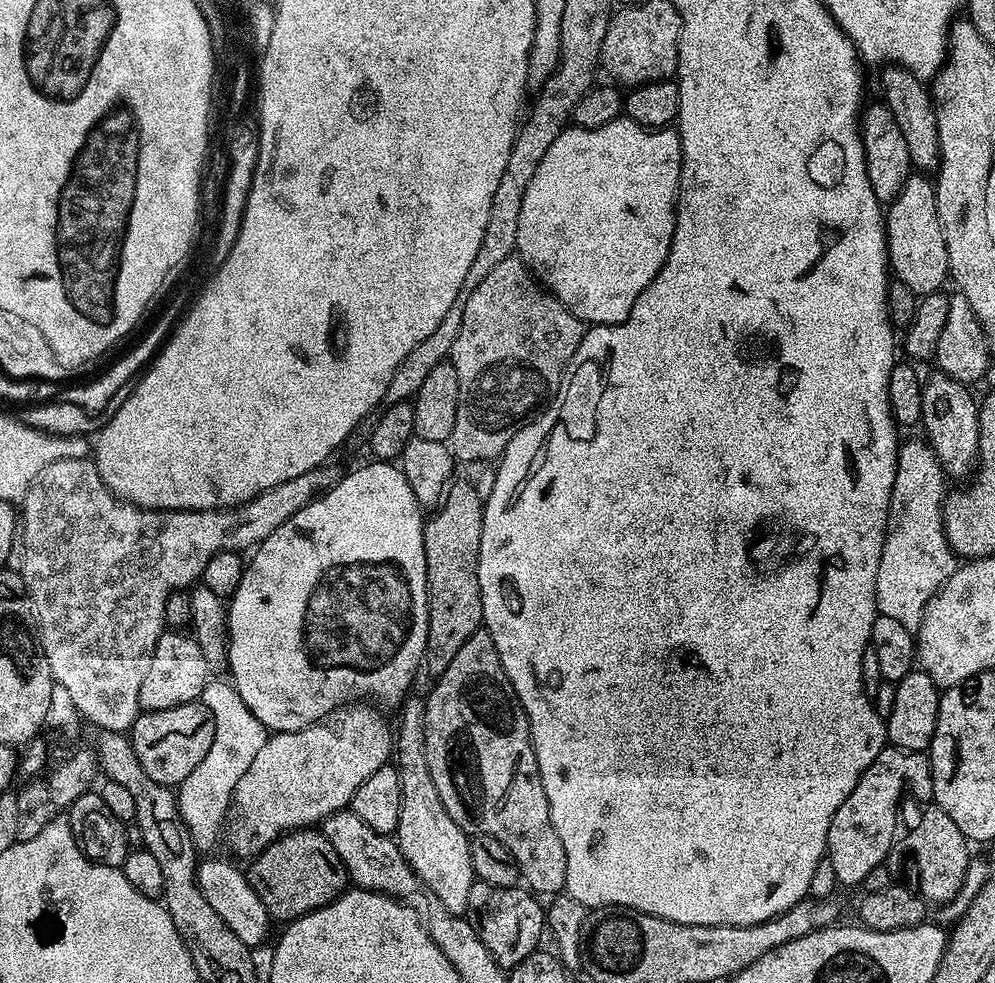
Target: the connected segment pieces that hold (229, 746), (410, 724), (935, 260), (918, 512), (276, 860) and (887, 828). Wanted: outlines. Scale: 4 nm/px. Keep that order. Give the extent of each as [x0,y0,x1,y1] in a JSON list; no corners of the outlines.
[[176,678,270,850],[394,694,477,916],[886,174,949,297],[876,440,958,634],[246,830,350,922],[826,746,932,885]]

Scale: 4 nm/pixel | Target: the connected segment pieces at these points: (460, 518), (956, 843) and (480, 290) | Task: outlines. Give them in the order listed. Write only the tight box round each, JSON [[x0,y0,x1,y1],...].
[[422,479,484,677],[904,806,969,905],[450,255,586,461]]

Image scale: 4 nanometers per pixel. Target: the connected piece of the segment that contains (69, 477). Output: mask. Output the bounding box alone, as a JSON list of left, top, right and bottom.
[18,458,337,733]

